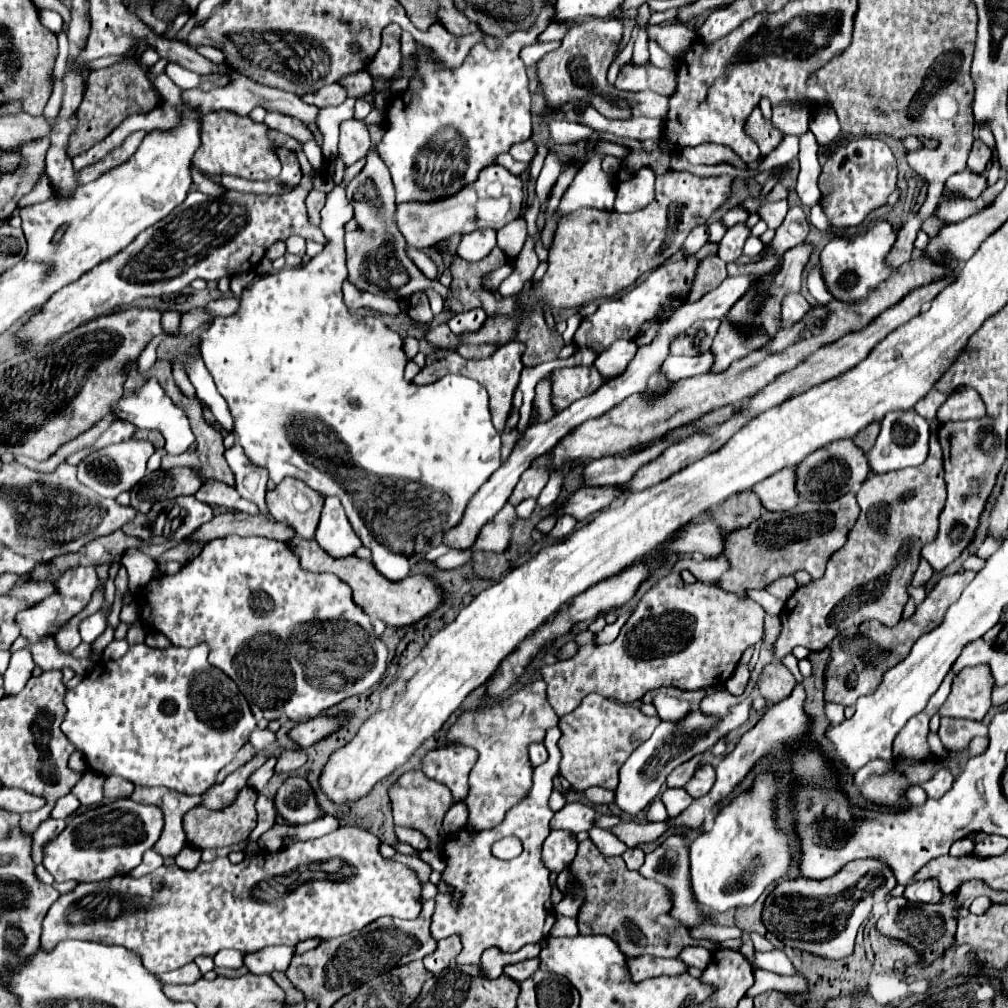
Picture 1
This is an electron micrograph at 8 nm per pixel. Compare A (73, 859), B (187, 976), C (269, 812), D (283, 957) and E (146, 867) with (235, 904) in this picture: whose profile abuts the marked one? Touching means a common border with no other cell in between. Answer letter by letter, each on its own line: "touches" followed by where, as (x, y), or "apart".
A: touches (104, 880)
B: touches (175, 968)
C: touches (253, 854)
D: touches (269, 946)
E: touches (145, 874)

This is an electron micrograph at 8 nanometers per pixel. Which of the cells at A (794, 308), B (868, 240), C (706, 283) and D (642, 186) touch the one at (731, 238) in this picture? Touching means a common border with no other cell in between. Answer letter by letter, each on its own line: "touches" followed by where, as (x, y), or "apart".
A: apart
B: apart
C: touches (720, 259)
D: apart

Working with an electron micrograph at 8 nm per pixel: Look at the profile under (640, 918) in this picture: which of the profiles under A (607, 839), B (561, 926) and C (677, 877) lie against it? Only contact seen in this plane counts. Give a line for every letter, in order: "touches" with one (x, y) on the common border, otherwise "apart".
A: touches (600, 851)
B: touches (577, 925)
C: touches (669, 898)

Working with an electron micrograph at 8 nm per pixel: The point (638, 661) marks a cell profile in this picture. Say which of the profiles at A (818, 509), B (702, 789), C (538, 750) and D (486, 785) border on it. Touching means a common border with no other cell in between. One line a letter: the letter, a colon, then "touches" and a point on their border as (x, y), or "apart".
A: touches (726, 591)
B: apart
C: apart
D: touches (548, 701)

